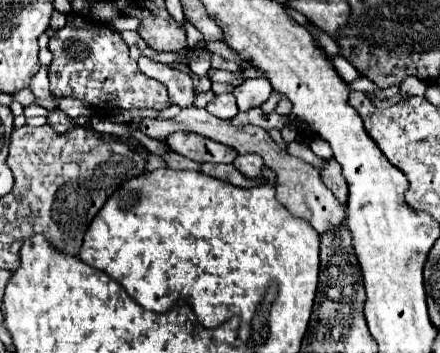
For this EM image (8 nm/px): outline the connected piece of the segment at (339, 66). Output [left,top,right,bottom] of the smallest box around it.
[333,57,359,83]

